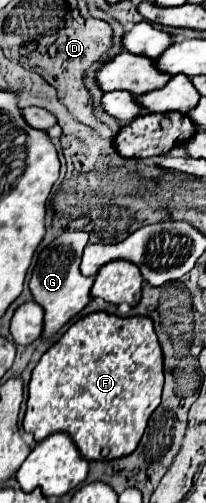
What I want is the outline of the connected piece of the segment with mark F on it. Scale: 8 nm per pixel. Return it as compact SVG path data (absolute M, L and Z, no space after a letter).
M90 313L78 319L70 329L42 355L32 371L28 385L28 407L24 415L24 431L42 441L50 433L68 433L86 459L100 459L104 447L110 449L108 459L128 455L136 449L152 411L160 405L164 385L164 353L160 349L154 323L150 317L116 317L110 313Z

